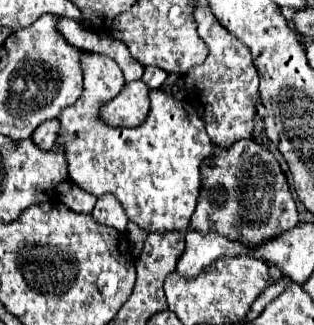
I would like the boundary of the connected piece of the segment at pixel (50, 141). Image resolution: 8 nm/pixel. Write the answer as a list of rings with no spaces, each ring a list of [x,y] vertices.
[[[56,118],[42,122],[42,126],[38,126],[38,130],[34,130],[34,134],[32,134],[32,140],[44,150],[50,150],[56,144],[56,138],[58,138],[58,120]]]

